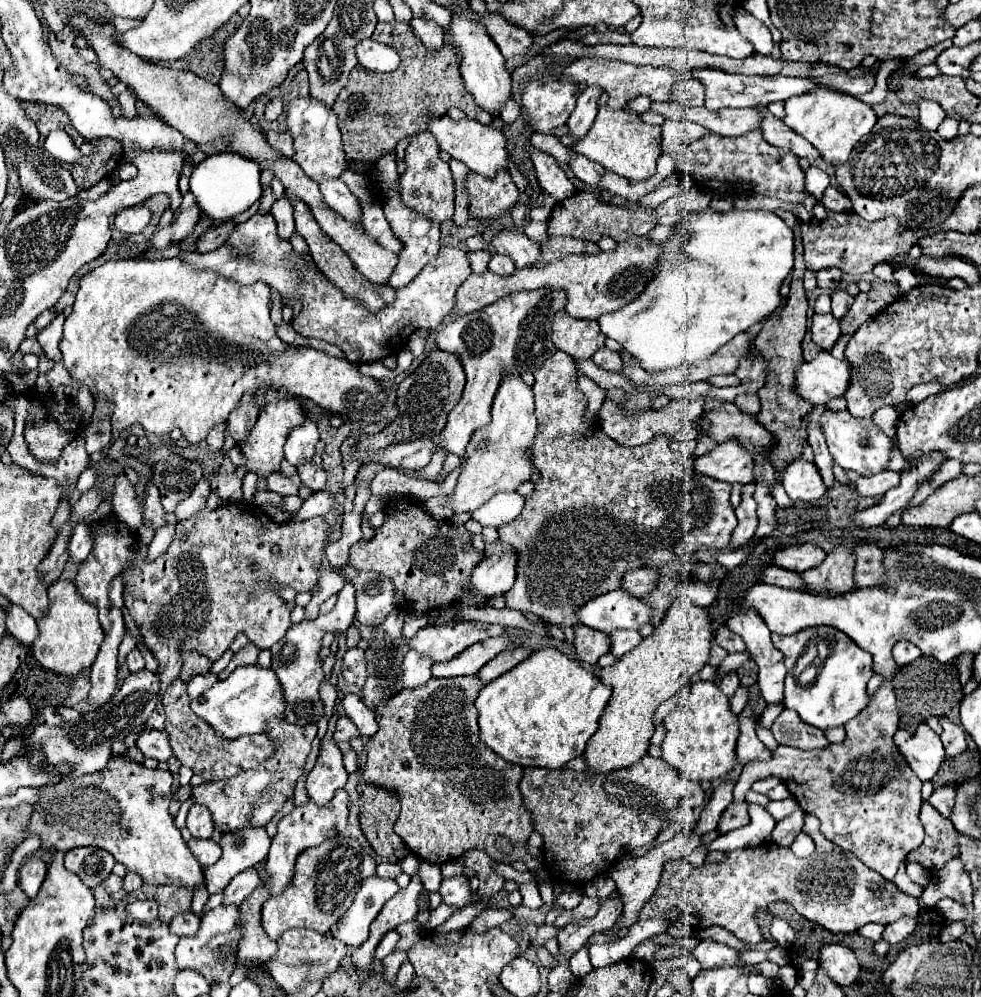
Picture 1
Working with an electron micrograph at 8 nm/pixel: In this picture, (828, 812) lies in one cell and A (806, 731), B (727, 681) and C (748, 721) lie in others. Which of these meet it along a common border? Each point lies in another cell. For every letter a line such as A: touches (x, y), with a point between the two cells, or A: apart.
A: touches (803, 749)
B: apart
C: touches (759, 760)

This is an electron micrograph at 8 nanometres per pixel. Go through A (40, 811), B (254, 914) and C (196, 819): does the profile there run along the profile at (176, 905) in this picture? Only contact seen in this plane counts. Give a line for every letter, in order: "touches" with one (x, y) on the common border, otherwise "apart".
A: touches (177, 883)
B: apart
C: apart

